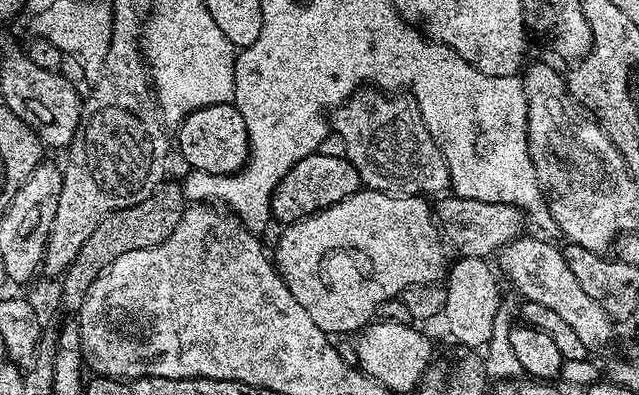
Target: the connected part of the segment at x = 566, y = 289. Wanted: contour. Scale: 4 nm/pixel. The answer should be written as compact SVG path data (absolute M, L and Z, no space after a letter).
M522 234L501 248L497 259L504 274L515 283L523 300L541 302L541 306L549 306L549 310L565 318L565 322L577 330L581 342L585 342L589 350L595 350L606 342L613 324L612 317L608 316L600 304L593 302L585 290L581 290L581 282L577 282L577 278L573 278L573 270L565 266L565 258L558 247L554 248L535 236Z

